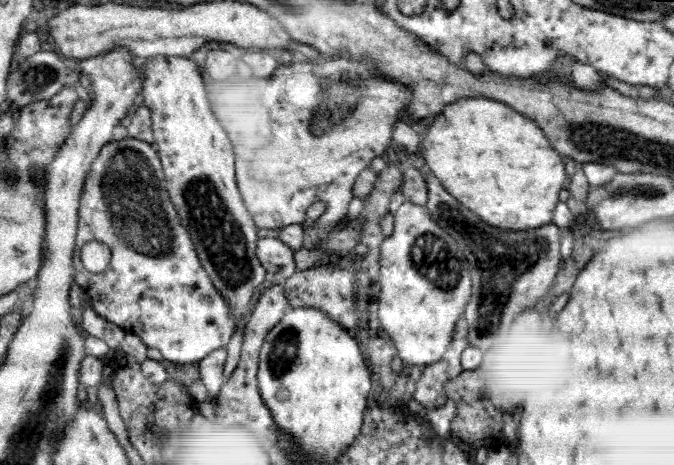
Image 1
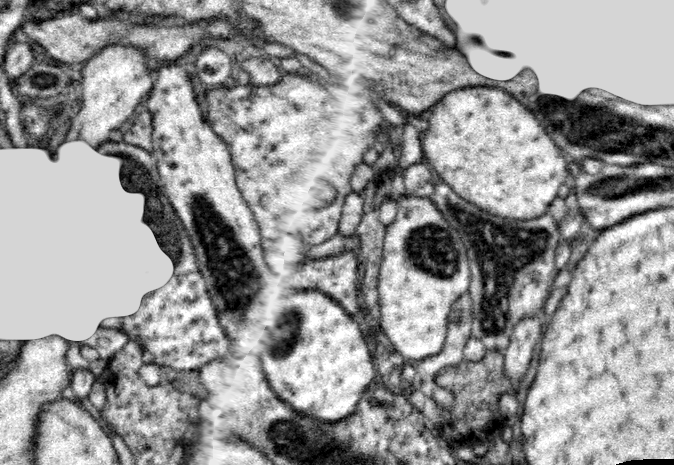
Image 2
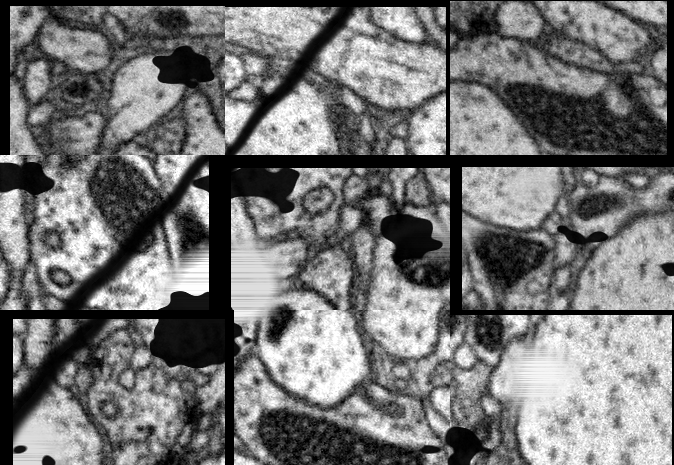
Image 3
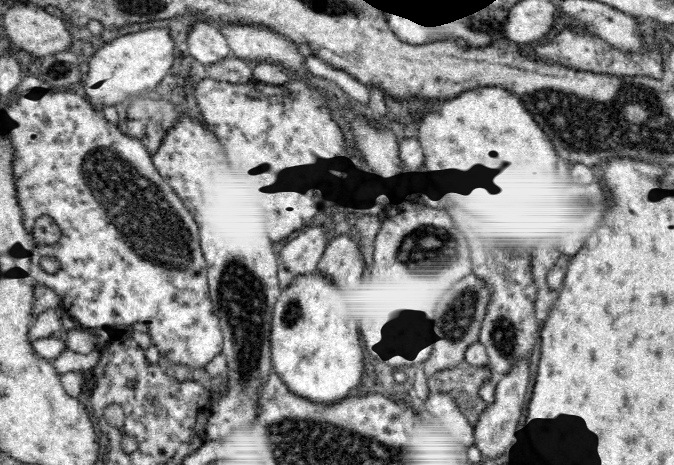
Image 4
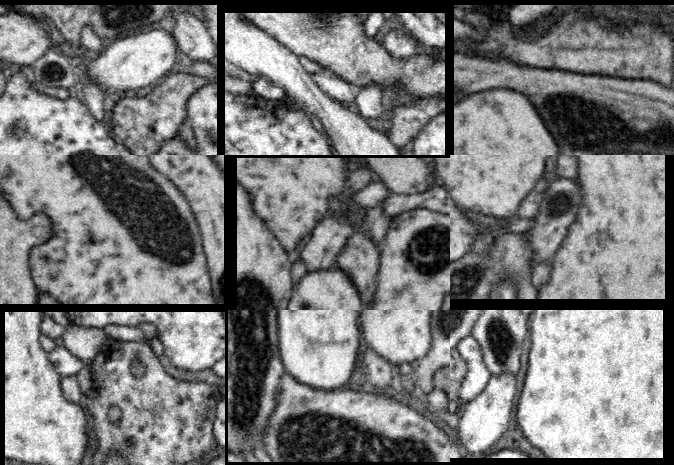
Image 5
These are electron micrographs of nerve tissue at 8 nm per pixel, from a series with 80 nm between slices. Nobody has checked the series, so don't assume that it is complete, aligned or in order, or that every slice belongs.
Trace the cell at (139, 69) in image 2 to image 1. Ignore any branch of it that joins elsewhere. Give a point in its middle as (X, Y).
(5, 438)

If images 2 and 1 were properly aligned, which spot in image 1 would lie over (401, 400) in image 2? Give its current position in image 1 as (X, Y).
(399, 406)

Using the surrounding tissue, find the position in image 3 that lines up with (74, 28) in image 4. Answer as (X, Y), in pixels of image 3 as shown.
(100, 45)

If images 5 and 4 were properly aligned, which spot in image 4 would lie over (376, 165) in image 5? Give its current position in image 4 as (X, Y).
(365, 163)

